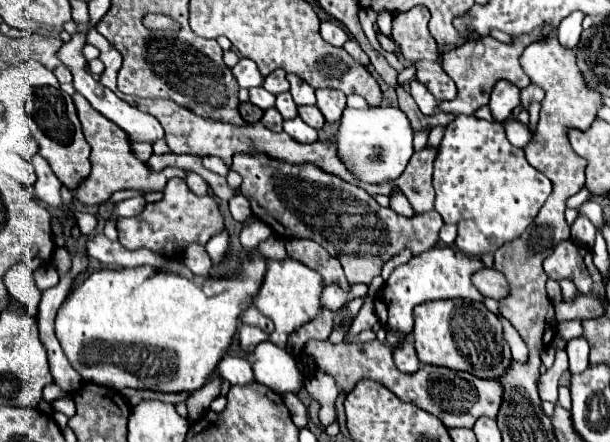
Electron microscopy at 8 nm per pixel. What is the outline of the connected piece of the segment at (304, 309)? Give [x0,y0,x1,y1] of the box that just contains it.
[253,258,325,348]

